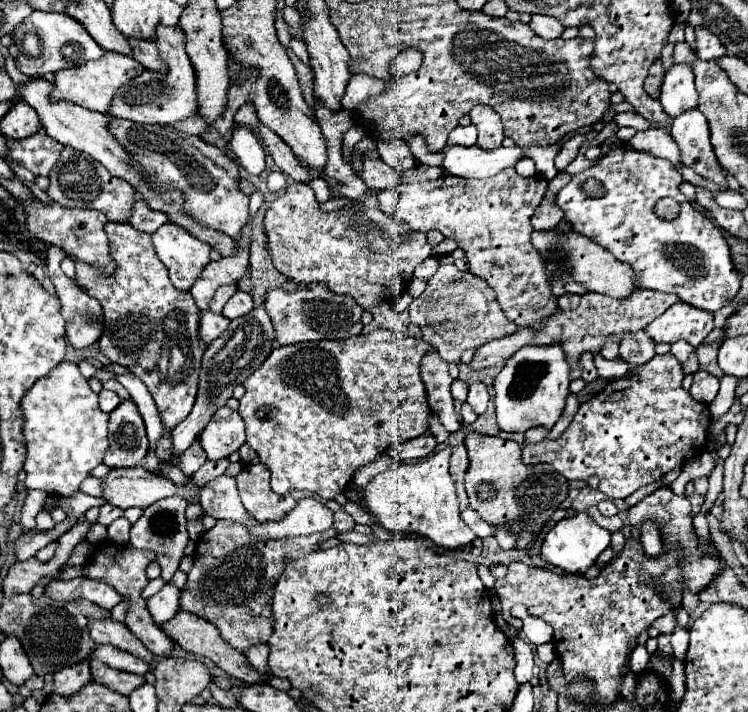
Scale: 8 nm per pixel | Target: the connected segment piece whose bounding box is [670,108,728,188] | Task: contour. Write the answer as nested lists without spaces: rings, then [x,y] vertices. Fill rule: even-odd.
[[[698,108],[686,110],[680,116],[676,116],[670,134],[674,142],[680,146],[682,162],[686,166],[690,166],[692,170],[696,170],[700,176],[714,182],[716,186],[728,188],[726,170],[720,166],[710,144],[708,120]]]

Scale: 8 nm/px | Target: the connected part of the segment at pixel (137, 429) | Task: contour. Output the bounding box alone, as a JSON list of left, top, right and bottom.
[104,400,148,468]

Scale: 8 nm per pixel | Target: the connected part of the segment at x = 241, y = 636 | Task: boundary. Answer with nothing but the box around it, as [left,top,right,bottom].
[180,500,354,652]

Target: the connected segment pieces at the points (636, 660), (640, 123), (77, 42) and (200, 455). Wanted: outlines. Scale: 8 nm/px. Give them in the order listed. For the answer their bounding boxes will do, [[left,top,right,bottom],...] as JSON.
[[629,644,650,673],[614,112,652,130],[8,12,104,76],[178,442,206,476]]

